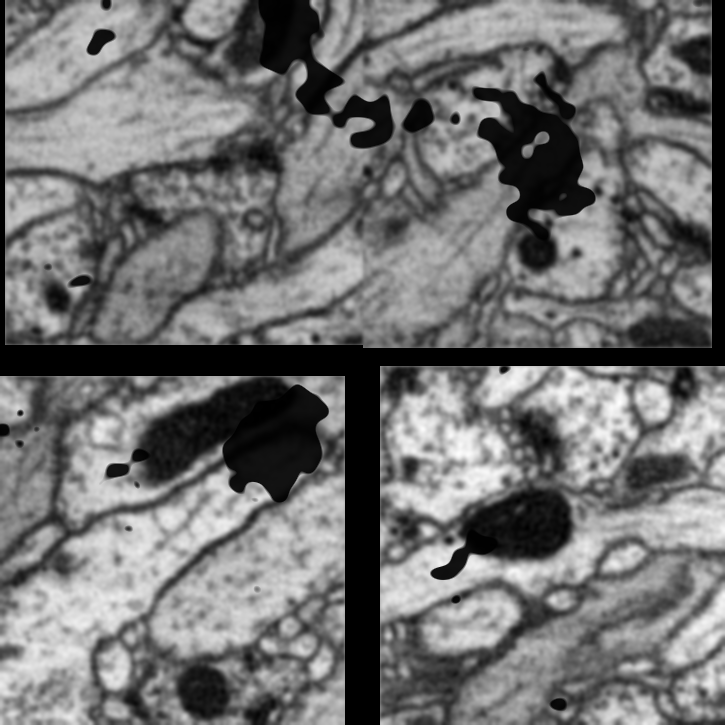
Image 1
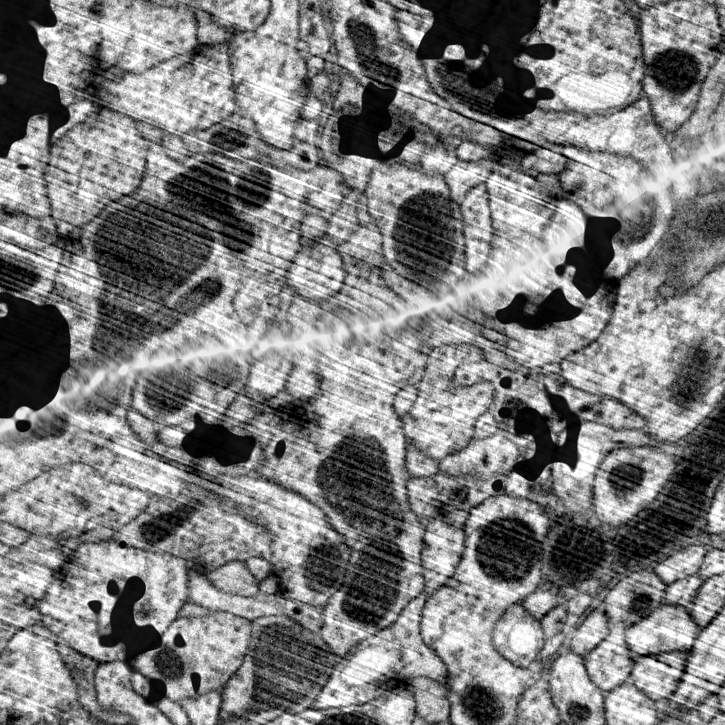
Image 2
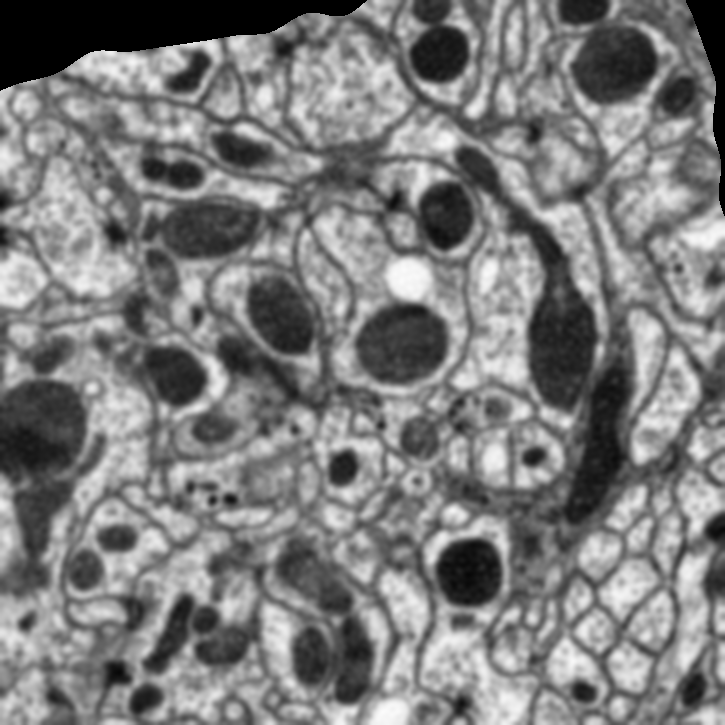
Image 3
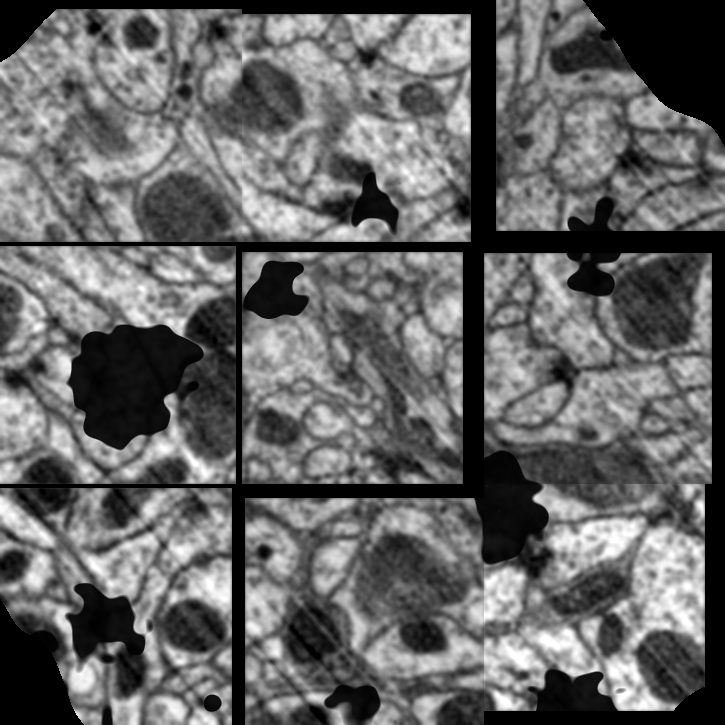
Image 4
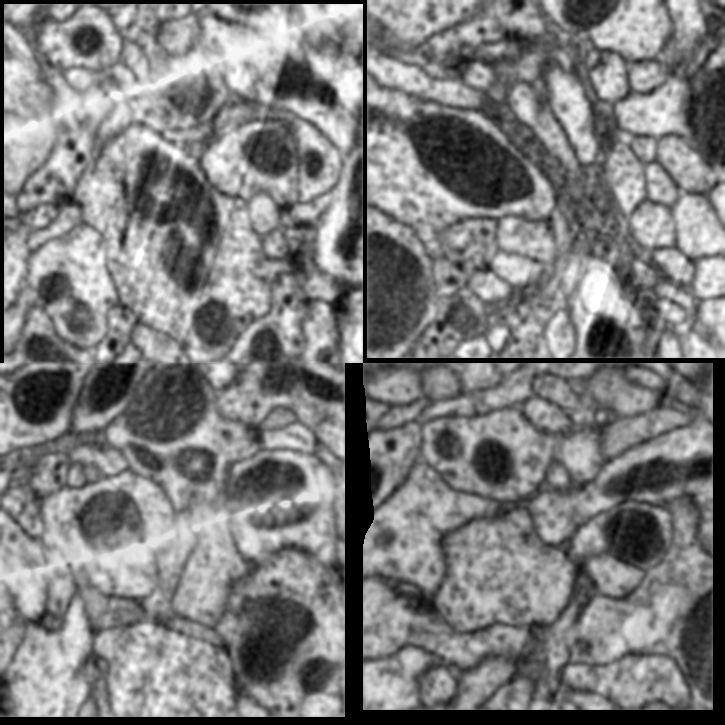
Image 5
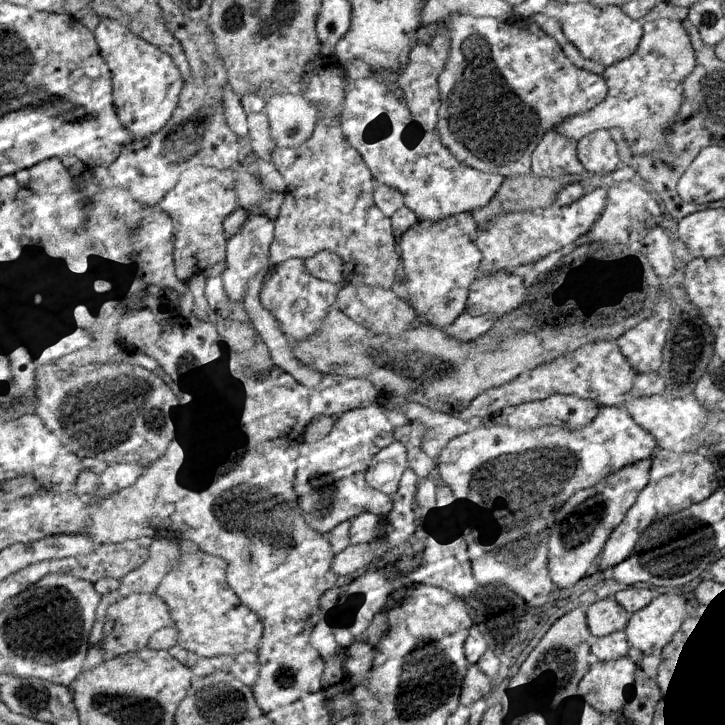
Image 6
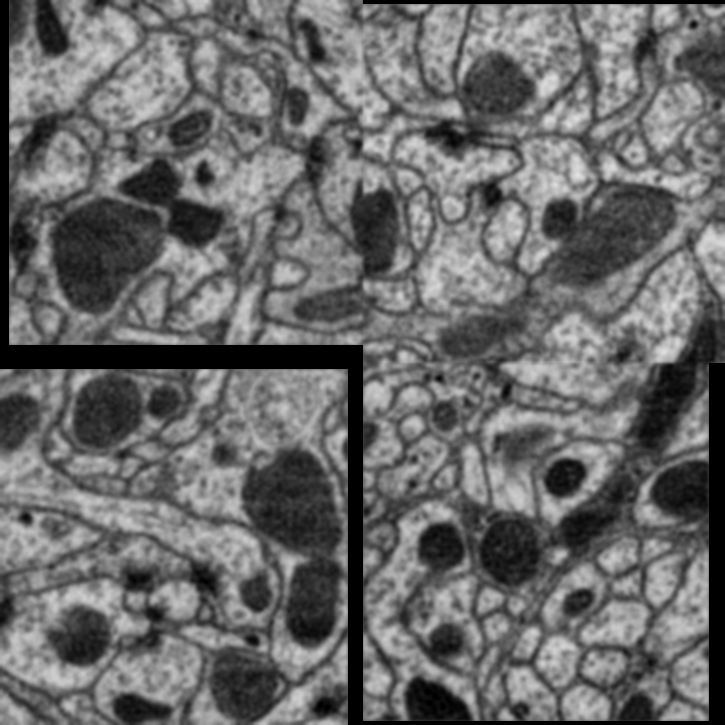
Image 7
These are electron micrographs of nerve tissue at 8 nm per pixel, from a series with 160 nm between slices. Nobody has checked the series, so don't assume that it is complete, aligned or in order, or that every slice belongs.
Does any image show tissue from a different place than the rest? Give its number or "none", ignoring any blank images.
1

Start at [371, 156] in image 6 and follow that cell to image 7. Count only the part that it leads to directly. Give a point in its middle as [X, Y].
[454, 166]

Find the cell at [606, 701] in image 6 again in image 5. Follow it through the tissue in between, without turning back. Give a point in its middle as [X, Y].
[700, 230]

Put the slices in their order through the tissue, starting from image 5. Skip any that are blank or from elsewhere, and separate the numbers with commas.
5, 3, 2, 7, 4, 6

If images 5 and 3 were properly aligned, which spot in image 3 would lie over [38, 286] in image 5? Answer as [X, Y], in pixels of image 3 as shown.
[96, 525]

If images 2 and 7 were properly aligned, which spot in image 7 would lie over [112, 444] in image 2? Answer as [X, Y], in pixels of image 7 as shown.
[46, 480]

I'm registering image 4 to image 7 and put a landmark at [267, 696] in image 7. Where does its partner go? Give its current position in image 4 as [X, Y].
[46, 510]

